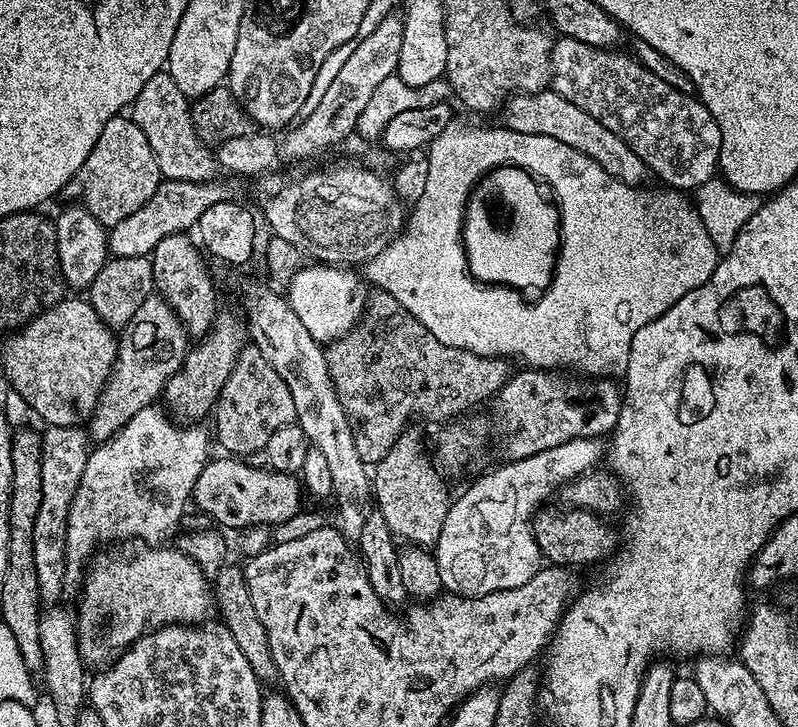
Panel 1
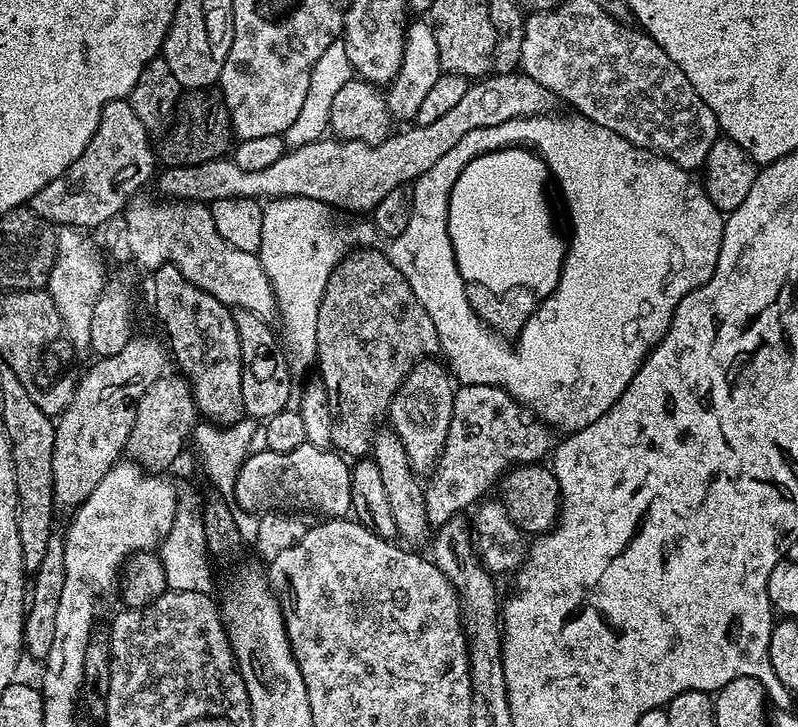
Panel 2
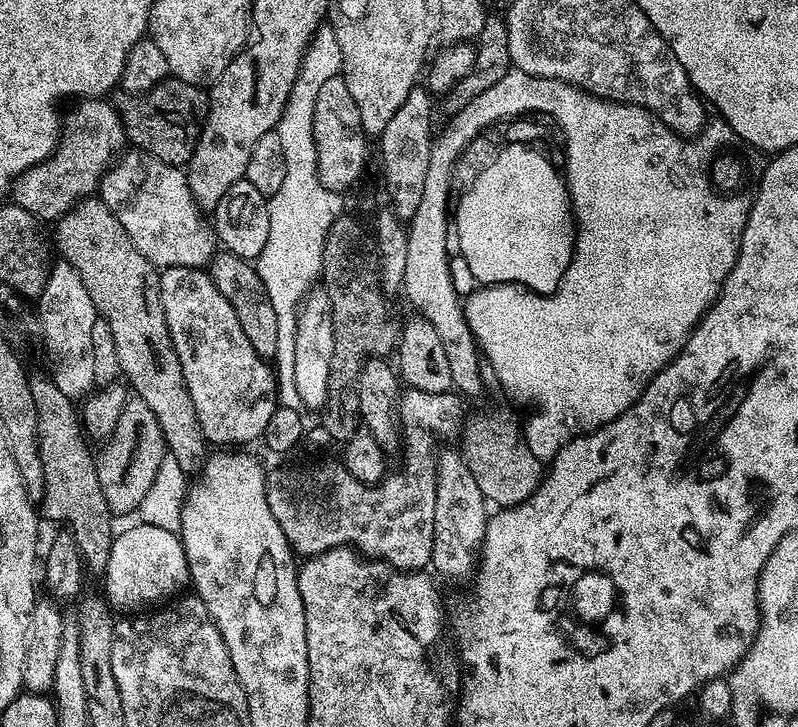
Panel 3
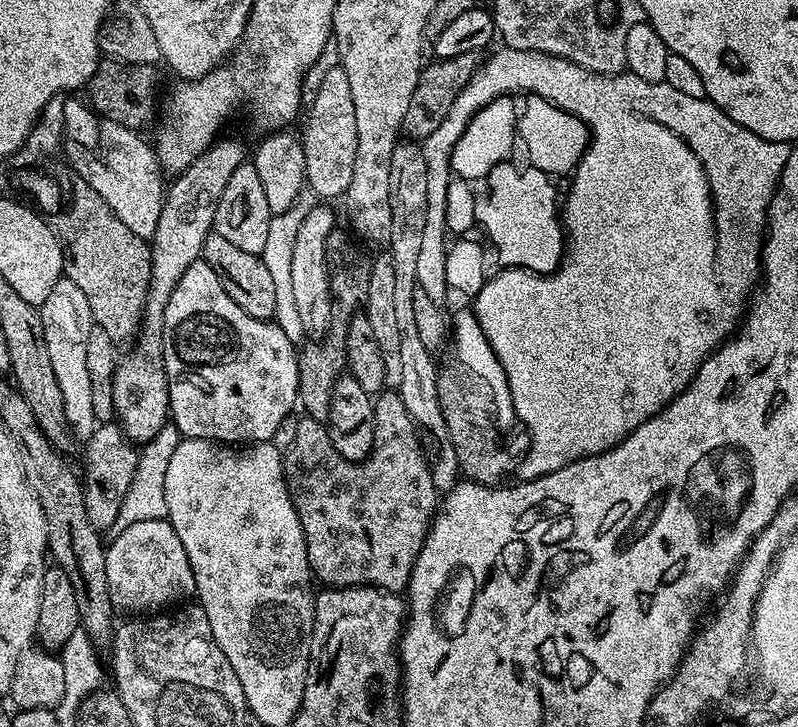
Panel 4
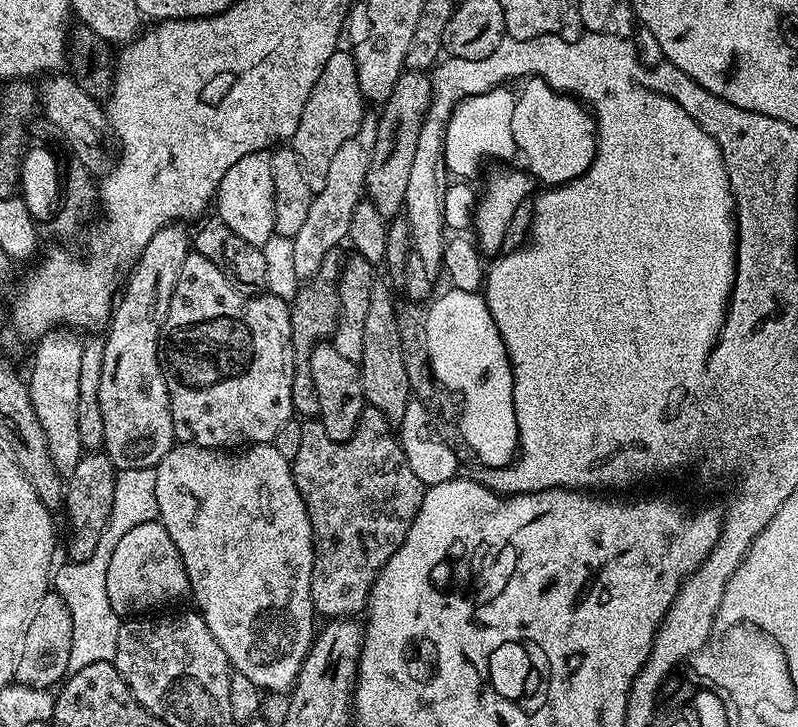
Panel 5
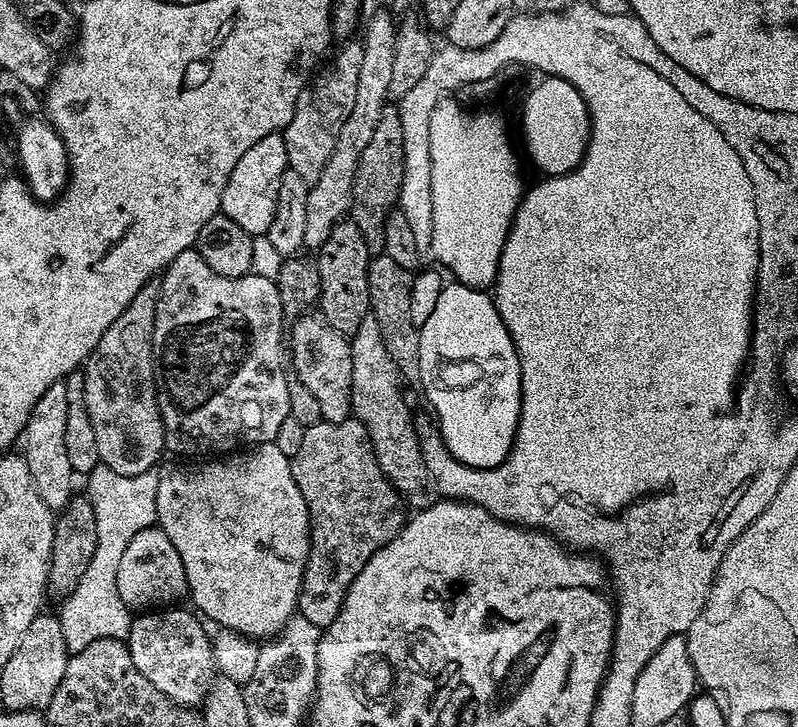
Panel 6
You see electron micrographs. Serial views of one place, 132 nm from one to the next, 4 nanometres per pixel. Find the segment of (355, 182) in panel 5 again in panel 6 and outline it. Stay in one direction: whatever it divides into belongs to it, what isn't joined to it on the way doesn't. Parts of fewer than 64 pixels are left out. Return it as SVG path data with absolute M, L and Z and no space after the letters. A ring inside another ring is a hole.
M379 10L369 15L366 20L368 30L362 37L362 67L358 73L358 90L354 97L354 110L350 110L350 118L342 122L342 130L338 130L338 142L334 142L334 154L330 154L330 162L326 162L318 182L308 189L306 198L306 238L304 248L318 250L326 238L330 238L330 230L340 220L349 215L354 190L354 170L358 170L358 158L362 158L362 150L370 142L374 130L378 127L378 118L382 118L384 105L389 103L390 78L394 67L394 46L398 20L391 11Z

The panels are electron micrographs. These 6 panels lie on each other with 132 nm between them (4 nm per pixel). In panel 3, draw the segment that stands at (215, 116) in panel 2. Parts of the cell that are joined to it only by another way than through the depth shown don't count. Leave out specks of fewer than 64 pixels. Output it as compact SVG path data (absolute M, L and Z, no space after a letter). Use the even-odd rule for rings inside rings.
M169 78L149 92L133 94L117 91L114 103L127 143L133 149L150 154L167 164L184 166L198 146L198 138L208 117L208 98L209 93L201 85Z

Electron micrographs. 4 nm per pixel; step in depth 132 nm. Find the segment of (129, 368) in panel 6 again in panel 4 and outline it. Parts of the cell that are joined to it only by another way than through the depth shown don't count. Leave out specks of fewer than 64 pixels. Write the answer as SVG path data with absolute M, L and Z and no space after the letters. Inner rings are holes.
M217 139L216 143L204 151L200 157L186 168L184 172L175 177L176 180L167 185L164 197L162 214L158 220L158 226L152 237L150 247L152 250L152 265L150 266L150 286L144 303L144 319L140 325L138 335L135 337L136 349L119 357L116 361L116 369L112 375L114 382L114 420L120 425L120 429L126 434L126 438L133 445L143 446L162 430L164 424L169 423L168 411L168 377L164 375L164 362L162 359L162 337L164 334L164 315L166 314L166 302L170 302L170 294L174 294L174 286L178 286L178 278L186 274L187 268L198 259L201 259L200 251L206 242L208 235L214 231L216 223L216 211L218 202L222 198L222 190L226 190L226 182L234 175L234 170L245 163L244 148L236 140Z

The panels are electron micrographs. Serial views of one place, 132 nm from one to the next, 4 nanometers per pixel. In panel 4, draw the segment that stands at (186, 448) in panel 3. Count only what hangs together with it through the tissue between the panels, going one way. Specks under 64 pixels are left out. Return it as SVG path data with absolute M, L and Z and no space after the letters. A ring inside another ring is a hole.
M68 174L62 180L62 187L63 207L55 217L54 229L64 252L63 275L86 294L95 324L102 326L112 340L131 341L144 319L144 303L150 286L149 241L127 228L126 222L106 206L102 194L81 176Z

